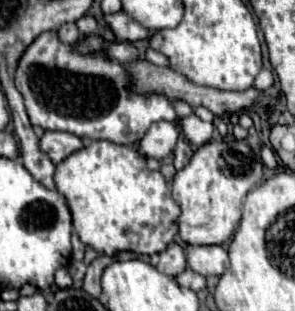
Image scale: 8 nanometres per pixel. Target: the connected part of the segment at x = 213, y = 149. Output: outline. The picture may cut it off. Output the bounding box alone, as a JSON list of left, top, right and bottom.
[172,140,262,244]

